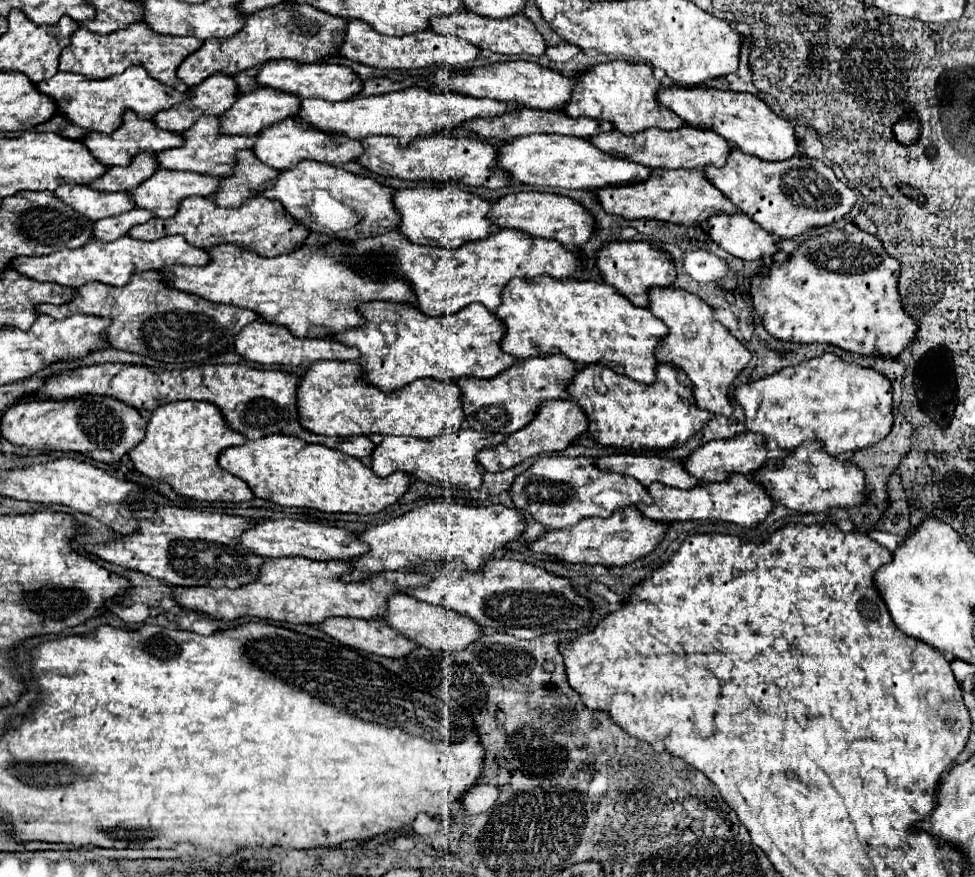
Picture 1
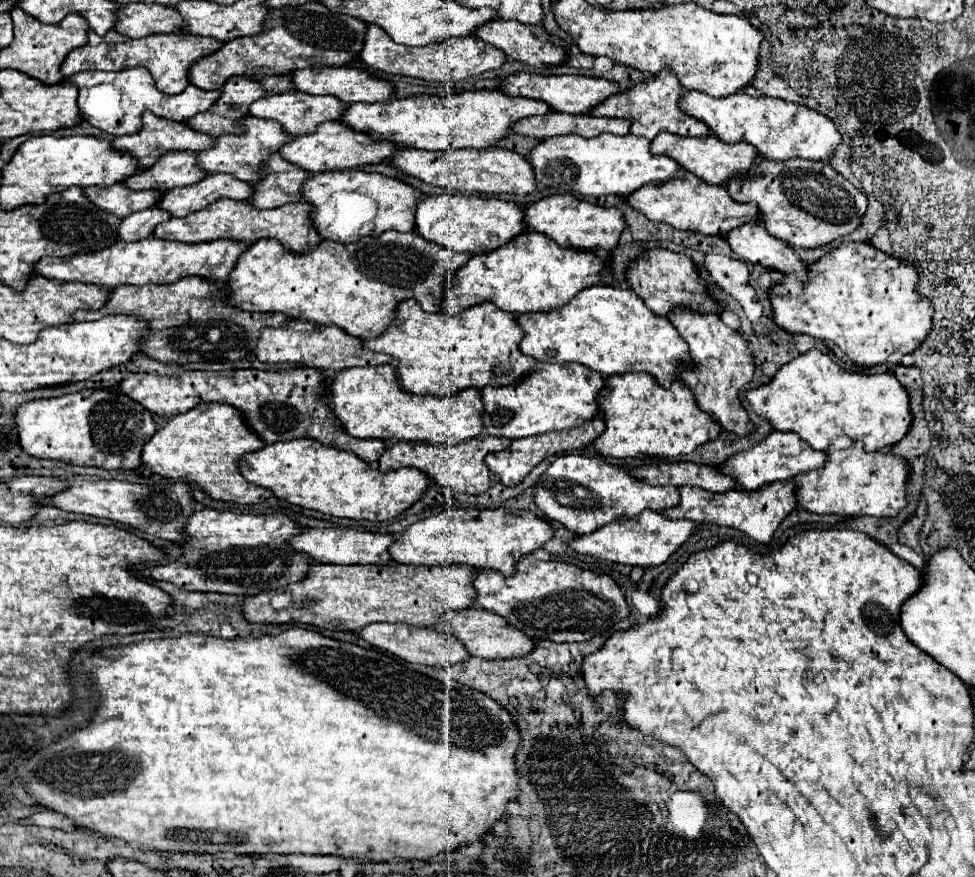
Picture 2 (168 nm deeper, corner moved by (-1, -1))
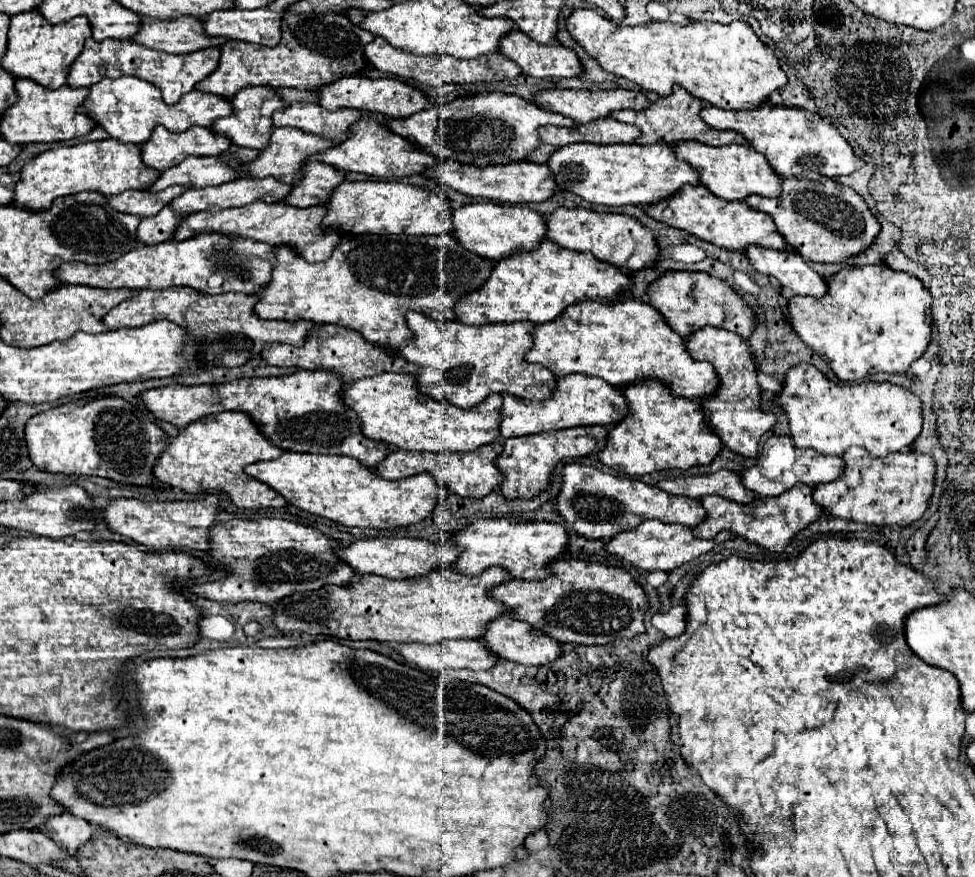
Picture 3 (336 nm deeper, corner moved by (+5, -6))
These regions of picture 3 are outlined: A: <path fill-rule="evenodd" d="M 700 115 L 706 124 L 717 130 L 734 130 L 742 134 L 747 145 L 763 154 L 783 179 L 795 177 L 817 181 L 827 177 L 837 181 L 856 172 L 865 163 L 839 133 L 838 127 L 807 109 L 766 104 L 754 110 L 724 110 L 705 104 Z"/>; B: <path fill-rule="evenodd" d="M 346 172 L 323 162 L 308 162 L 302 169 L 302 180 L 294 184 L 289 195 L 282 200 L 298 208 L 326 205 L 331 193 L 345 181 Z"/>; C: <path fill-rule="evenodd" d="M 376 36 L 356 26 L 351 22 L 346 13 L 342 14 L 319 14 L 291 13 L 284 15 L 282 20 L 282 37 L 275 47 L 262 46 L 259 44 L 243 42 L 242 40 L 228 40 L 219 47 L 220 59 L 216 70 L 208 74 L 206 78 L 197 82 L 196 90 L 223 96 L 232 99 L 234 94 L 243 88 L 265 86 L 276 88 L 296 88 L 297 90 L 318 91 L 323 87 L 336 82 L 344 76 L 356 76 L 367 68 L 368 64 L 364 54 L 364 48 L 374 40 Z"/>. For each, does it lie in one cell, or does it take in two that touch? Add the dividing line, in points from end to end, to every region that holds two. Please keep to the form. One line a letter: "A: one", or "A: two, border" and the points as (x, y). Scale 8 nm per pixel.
A: one
B: one
C: one

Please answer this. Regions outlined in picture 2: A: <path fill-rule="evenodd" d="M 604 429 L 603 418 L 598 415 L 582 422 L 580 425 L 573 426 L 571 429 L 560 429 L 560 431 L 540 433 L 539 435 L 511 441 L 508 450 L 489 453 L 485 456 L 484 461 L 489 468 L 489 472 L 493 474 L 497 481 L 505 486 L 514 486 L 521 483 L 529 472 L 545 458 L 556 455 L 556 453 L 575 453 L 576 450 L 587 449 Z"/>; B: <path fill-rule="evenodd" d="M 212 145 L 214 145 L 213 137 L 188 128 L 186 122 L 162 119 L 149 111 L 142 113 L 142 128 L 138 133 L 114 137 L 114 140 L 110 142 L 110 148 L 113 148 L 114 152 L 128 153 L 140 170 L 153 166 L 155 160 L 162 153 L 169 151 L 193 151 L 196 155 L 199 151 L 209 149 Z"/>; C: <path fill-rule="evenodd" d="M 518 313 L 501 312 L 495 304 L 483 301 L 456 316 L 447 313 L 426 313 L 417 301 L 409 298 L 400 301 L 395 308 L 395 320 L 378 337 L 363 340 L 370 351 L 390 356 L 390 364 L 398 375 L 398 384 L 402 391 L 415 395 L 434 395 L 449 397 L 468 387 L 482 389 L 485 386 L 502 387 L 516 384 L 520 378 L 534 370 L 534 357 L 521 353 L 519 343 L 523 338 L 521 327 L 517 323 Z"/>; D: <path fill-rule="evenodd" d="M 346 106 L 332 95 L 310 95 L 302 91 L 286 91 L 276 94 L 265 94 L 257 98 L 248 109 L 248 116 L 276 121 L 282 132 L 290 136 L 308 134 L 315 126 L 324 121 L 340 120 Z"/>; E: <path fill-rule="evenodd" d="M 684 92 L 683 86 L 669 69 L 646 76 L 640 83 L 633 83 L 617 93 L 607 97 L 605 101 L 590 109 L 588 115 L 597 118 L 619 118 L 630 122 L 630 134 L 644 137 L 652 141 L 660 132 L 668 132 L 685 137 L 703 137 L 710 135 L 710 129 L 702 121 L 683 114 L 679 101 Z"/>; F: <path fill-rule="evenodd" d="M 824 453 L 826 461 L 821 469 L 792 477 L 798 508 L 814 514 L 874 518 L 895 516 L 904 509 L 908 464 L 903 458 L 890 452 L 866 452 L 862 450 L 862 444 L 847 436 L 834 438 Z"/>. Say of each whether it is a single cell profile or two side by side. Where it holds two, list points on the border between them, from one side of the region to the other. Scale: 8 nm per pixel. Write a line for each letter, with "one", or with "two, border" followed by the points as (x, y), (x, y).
A: one
B: one
C: one
D: one
E: one
F: one

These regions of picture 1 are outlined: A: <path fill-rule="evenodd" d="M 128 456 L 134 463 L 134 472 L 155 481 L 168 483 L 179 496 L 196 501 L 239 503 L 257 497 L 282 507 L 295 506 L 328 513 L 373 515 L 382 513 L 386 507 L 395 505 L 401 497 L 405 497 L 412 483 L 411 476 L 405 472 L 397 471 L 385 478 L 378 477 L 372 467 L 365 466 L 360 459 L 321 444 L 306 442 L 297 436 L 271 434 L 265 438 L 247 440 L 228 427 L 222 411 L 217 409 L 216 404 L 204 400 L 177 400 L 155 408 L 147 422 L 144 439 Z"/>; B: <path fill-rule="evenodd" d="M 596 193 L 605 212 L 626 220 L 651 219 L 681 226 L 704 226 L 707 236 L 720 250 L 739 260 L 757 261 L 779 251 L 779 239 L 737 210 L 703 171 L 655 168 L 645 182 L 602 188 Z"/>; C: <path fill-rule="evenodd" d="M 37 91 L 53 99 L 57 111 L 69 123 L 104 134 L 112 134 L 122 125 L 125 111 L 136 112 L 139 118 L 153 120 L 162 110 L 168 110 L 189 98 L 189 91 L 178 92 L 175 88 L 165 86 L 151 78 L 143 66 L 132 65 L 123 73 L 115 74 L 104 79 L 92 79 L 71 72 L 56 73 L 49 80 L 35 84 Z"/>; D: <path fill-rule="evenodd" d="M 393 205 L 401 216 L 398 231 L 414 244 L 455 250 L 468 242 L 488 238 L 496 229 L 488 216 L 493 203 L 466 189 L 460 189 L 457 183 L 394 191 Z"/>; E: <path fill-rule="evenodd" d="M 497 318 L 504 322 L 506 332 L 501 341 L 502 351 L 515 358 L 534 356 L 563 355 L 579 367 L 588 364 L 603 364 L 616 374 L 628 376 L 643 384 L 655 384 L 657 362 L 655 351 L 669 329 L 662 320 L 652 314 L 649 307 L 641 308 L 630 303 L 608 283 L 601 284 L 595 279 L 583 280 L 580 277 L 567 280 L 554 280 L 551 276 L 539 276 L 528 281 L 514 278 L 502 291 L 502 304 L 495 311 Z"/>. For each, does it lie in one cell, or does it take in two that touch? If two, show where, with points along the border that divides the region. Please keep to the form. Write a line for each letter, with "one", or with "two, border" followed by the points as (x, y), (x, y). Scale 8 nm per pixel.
A: two, border (247, 440), (240, 445), (225, 448), (218, 456), (218, 463), (239, 477), (255, 496)
B: two, border (739, 211), (734, 213), (716, 213), (704, 226)
C: one
D: one
E: one

